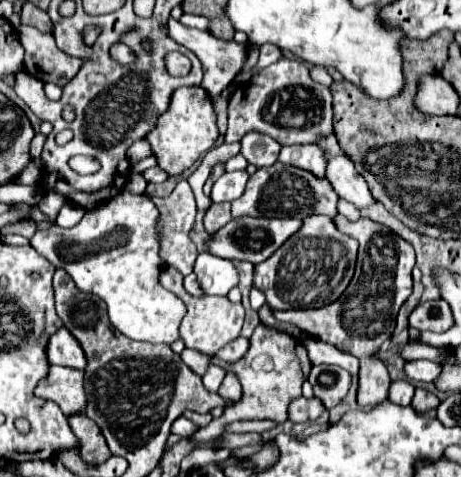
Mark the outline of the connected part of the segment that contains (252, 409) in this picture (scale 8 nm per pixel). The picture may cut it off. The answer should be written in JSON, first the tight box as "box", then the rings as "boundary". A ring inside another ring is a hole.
{"box":[211,324,311,430],"boundary":[[[259,324],[257,330],[253,332],[251,346],[239,362],[223,364],[223,360],[217,360],[217,356],[213,356],[211,364],[221,366],[225,372],[233,372],[243,386],[243,396],[225,408],[223,416],[217,420],[219,426],[217,430],[221,430],[221,426],[233,420],[273,420],[277,424],[283,424],[287,420],[289,402],[301,396],[301,384],[307,380],[311,370],[307,350],[303,348],[301,342],[297,342],[289,334],[269,330],[263,324]],[[283,344],[293,344],[293,346],[283,346]]]}

